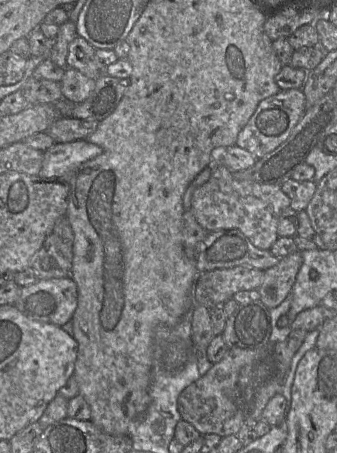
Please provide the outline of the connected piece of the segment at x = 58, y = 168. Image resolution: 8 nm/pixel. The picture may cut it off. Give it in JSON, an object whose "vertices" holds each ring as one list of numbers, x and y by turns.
{"vertices":[[86,139,68,143,55,143,44,152,39,176,60,178,69,171,90,161,102,153,102,148]]}

